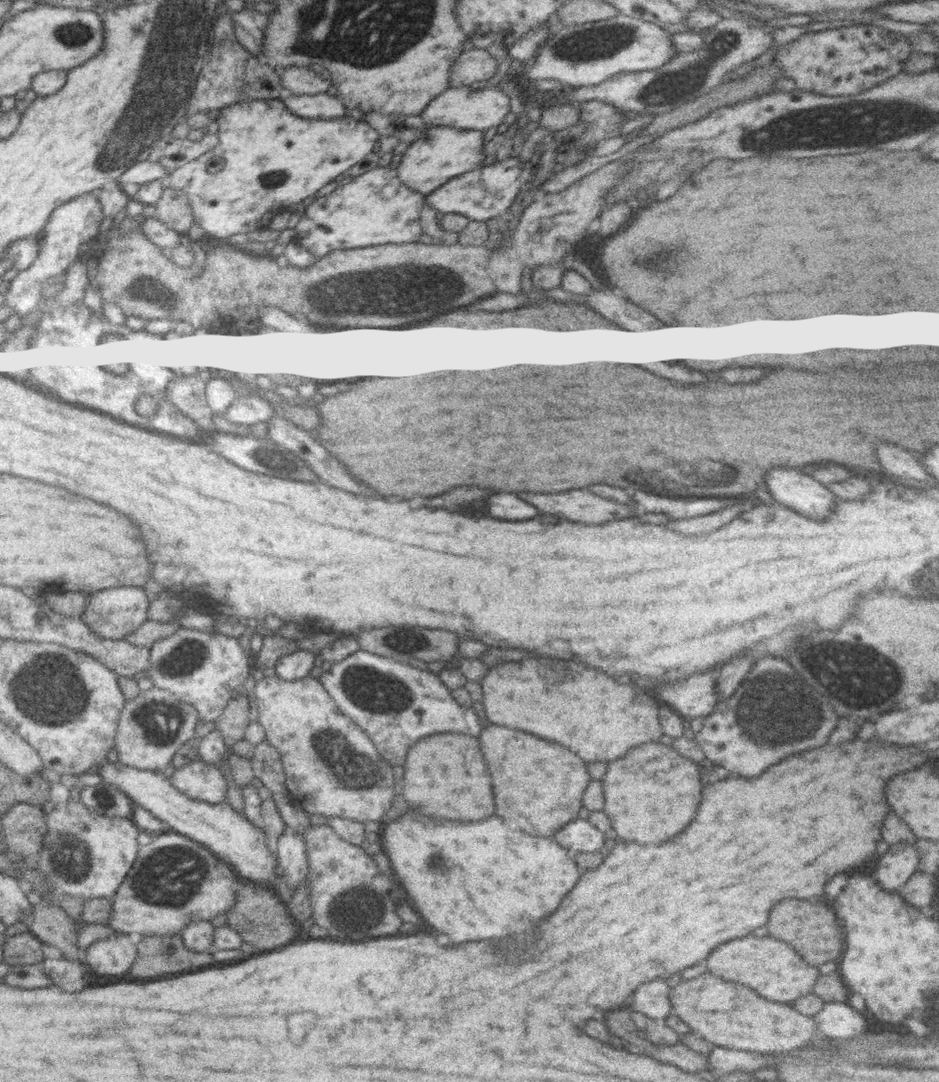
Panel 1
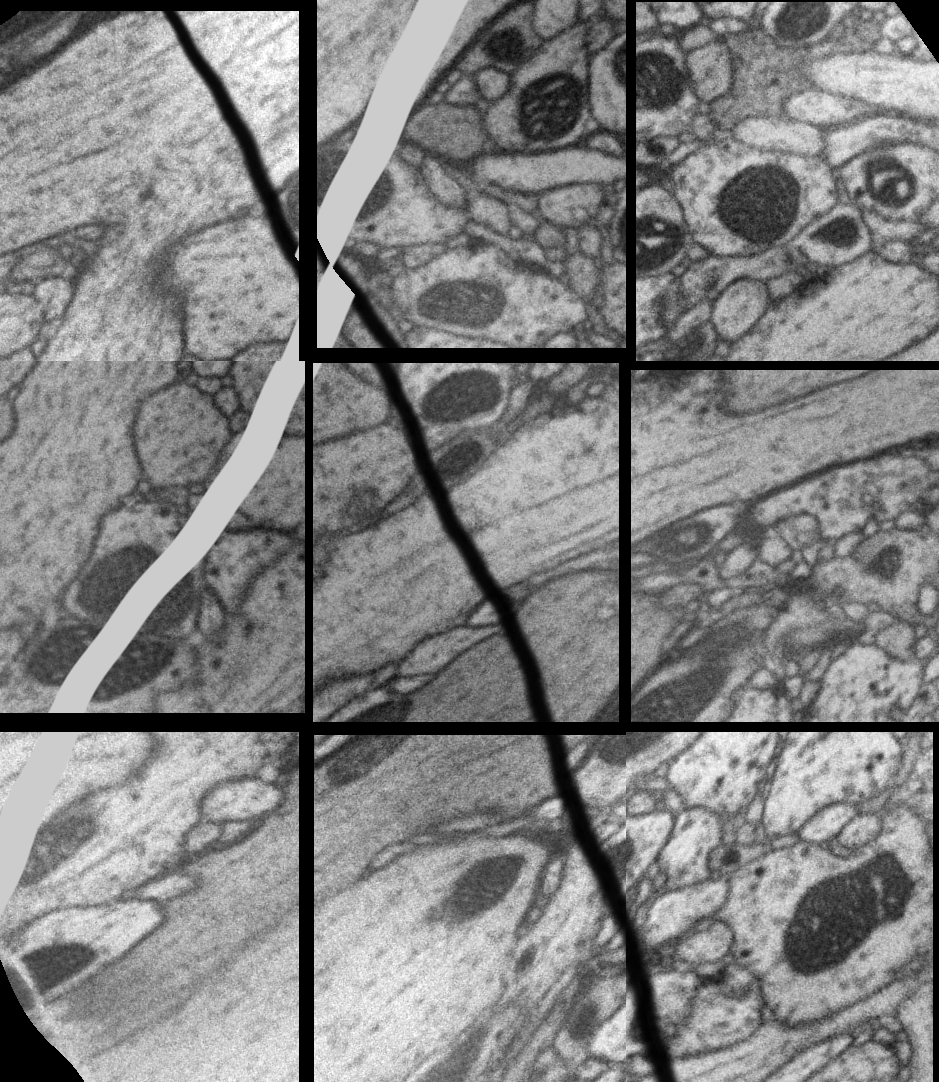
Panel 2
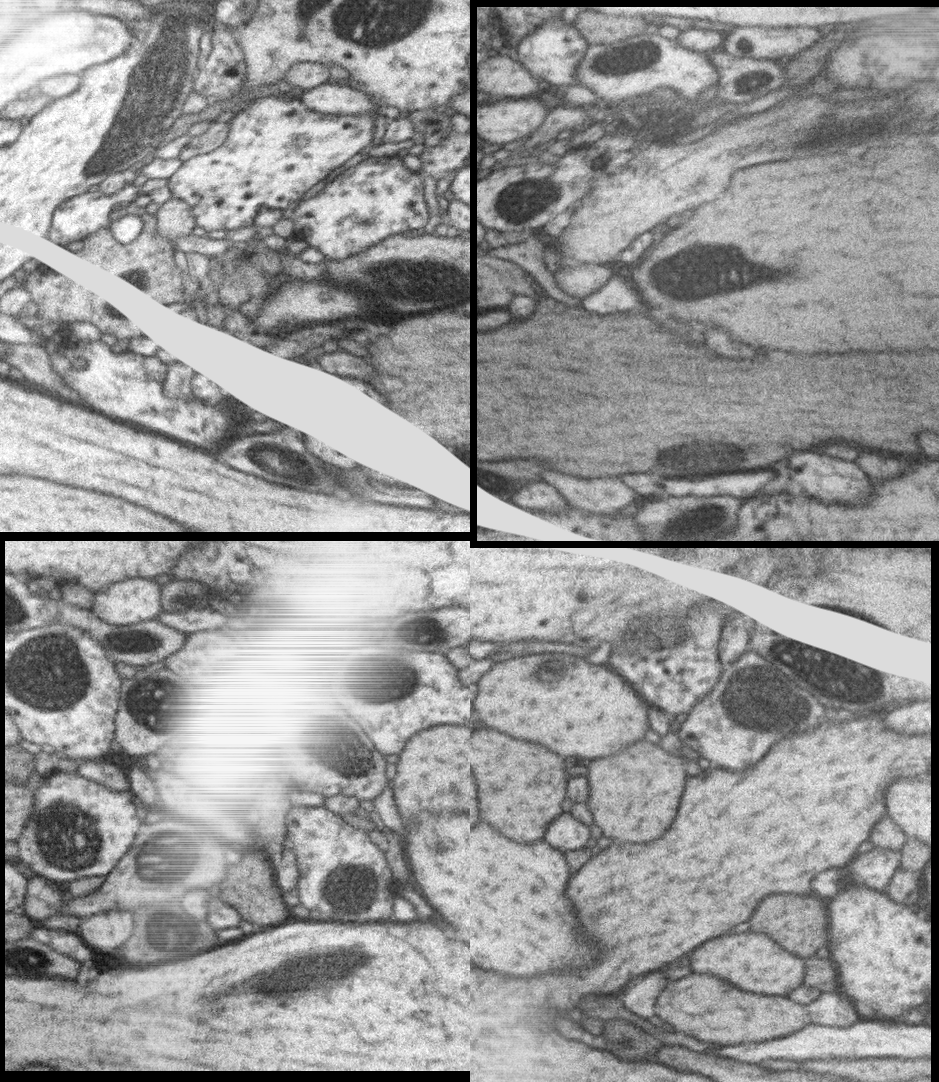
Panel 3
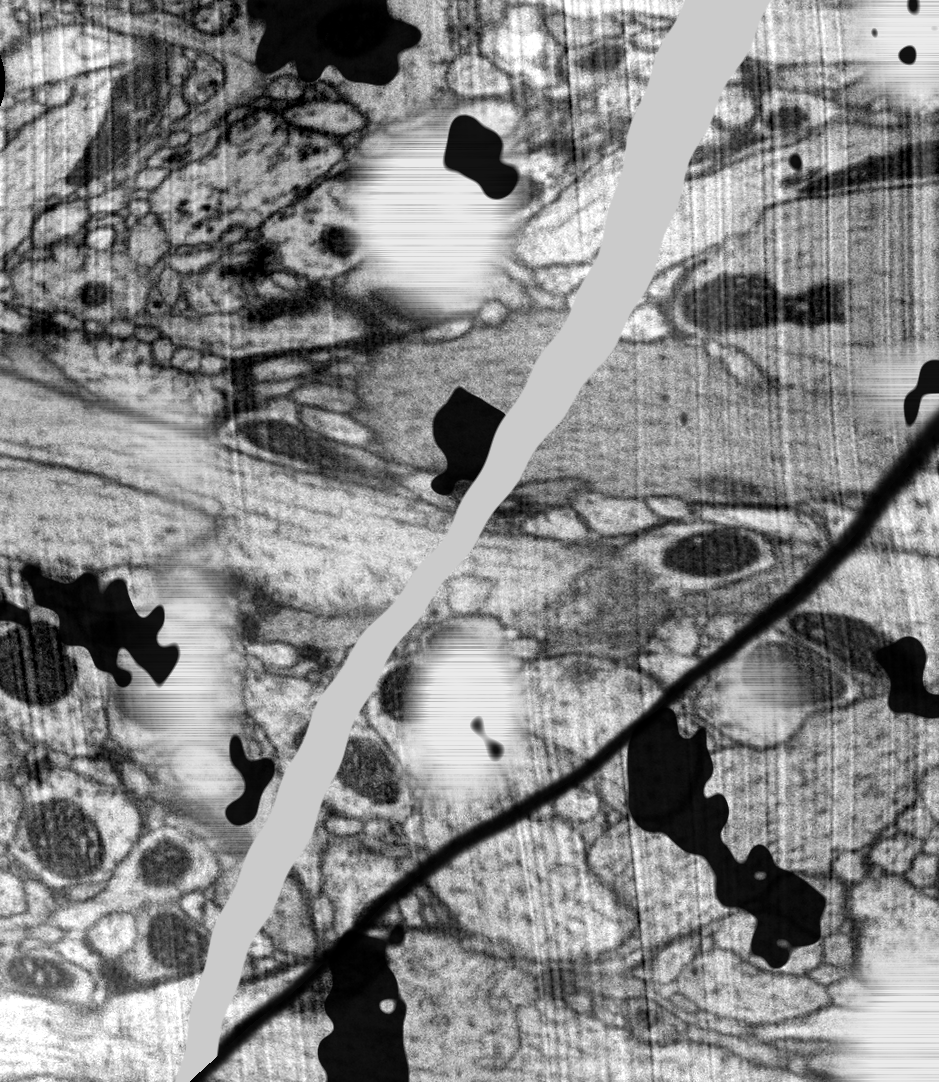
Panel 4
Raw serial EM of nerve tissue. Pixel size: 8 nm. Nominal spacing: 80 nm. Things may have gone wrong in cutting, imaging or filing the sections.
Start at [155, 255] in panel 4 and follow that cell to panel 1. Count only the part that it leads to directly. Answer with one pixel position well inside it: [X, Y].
[173, 208]

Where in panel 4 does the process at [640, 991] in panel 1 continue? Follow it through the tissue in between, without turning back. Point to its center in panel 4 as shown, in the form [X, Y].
[667, 967]

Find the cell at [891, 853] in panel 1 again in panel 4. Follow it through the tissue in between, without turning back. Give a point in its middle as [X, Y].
[897, 853]

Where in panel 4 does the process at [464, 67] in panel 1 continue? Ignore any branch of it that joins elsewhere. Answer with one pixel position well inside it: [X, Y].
[470, 75]

